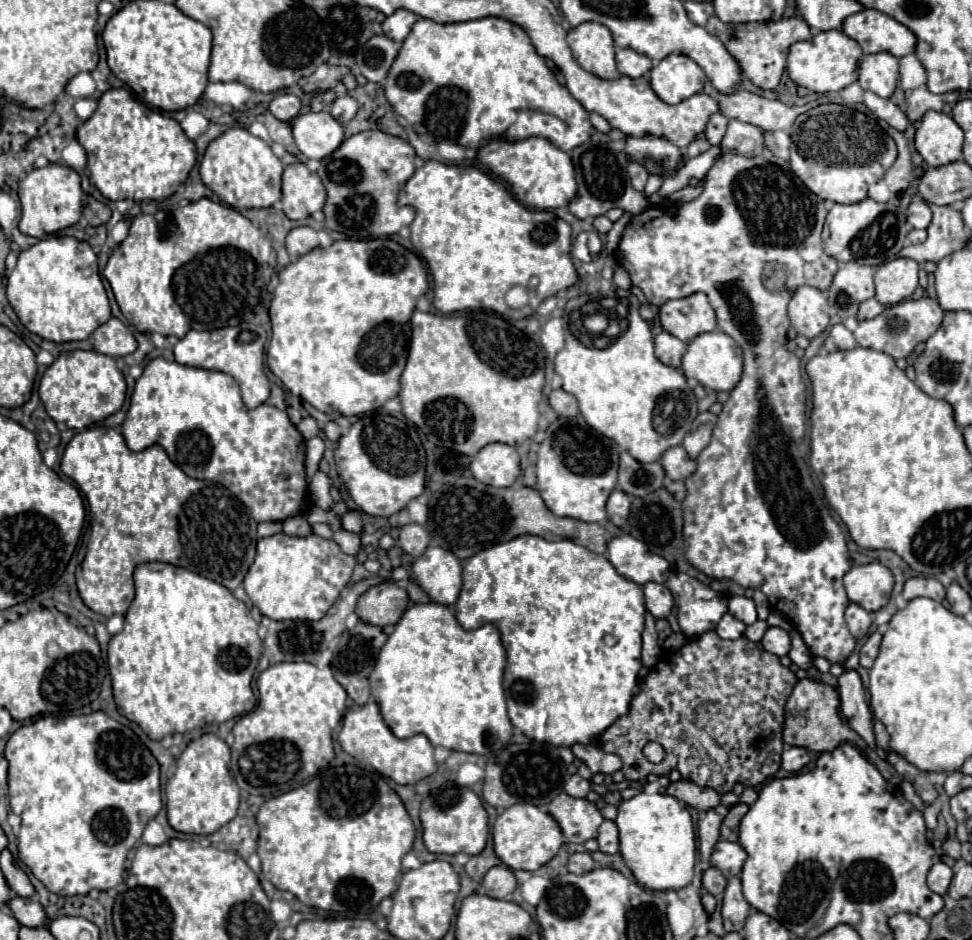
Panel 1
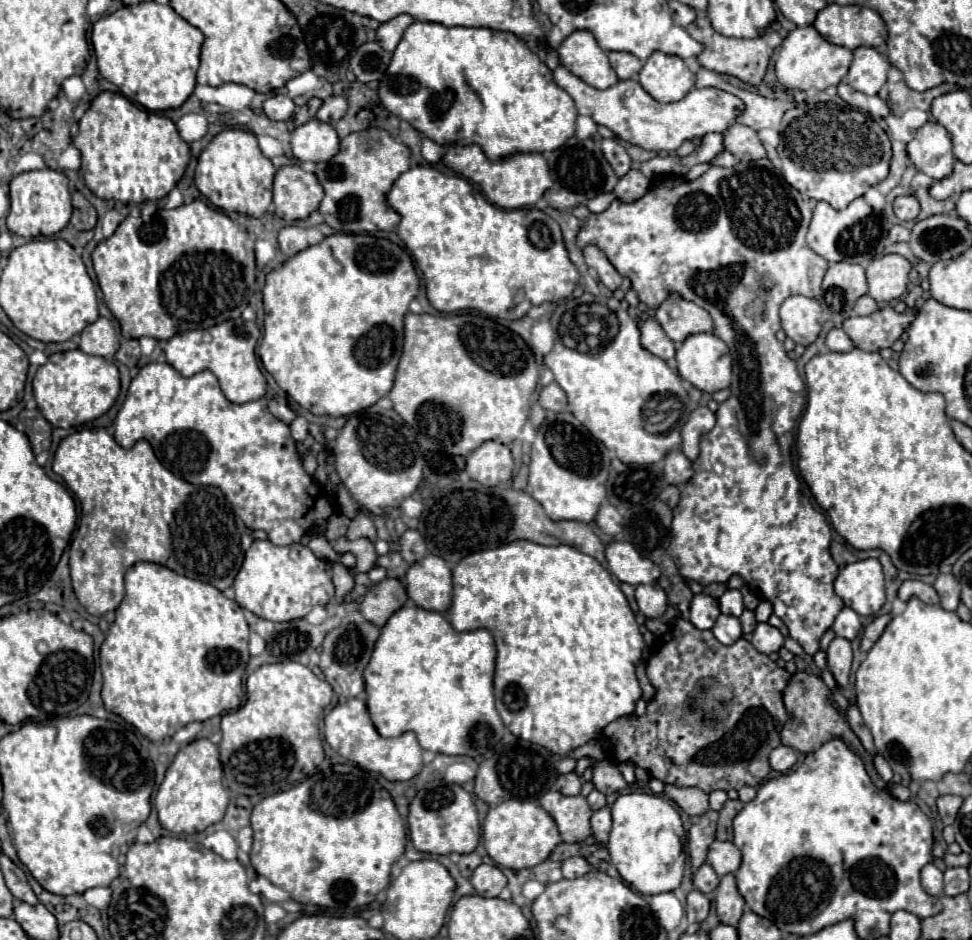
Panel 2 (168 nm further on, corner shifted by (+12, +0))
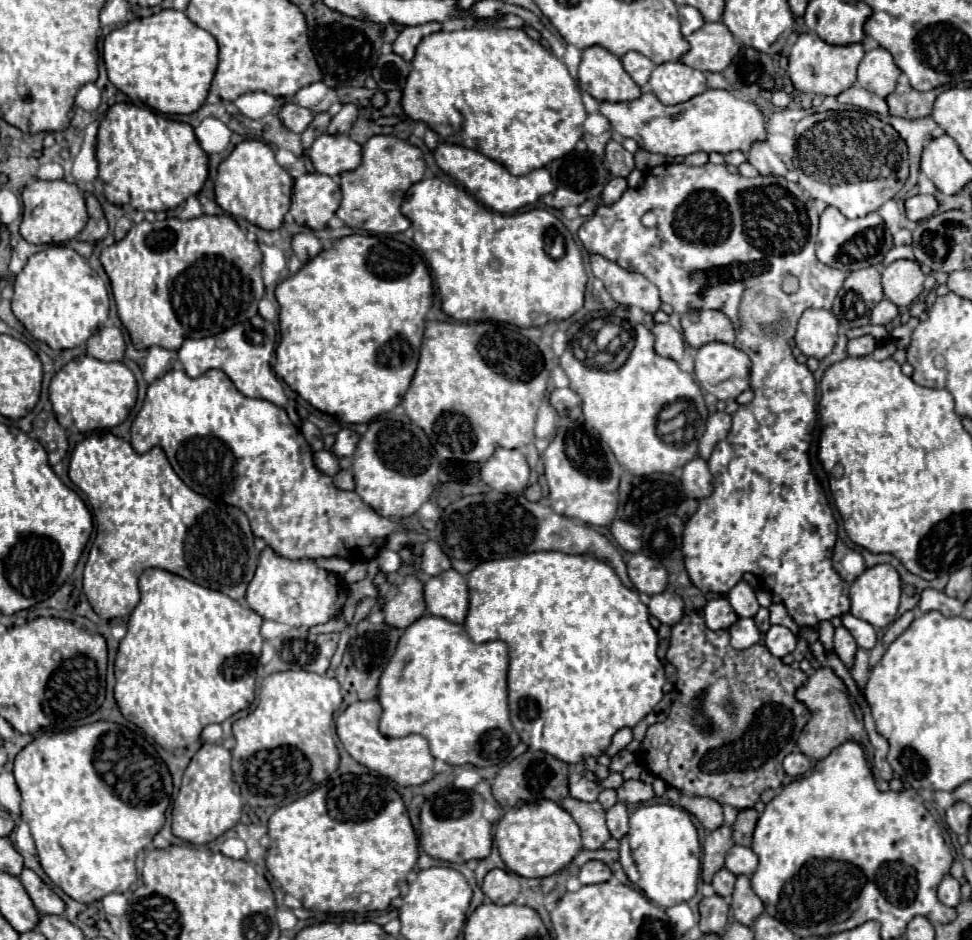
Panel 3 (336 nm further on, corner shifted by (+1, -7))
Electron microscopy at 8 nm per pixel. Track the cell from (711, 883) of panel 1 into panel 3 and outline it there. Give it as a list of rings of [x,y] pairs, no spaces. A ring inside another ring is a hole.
[[[726,868],[718,870],[718,874],[714,874],[714,880],[712,880],[712,888],[718,896],[730,896],[732,890],[734,890],[734,882],[736,882],[736,876],[730,874]]]

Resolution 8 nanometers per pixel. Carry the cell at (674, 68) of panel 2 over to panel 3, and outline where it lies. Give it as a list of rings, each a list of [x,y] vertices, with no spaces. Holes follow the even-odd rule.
[[[664,62],[654,68],[650,88],[662,104],[682,104],[706,90],[706,76],[684,62]]]

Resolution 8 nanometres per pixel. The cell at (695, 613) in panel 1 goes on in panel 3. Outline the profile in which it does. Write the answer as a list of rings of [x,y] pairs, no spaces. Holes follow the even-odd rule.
[[[716,598],[704,606],[704,620],[710,630],[726,630],[738,620],[738,614],[734,614],[728,600]]]

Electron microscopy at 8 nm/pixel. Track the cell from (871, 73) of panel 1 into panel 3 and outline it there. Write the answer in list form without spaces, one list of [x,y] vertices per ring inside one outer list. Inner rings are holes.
[[[876,48],[864,54],[858,66],[858,86],[886,98],[896,88],[896,80],[900,70],[894,66],[890,52],[884,48]]]

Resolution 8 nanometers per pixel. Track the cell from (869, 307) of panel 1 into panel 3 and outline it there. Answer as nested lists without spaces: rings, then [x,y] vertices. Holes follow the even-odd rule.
[[[880,300],[872,314],[870,314],[870,324],[888,324],[898,316],[898,306],[894,306],[890,300]]]

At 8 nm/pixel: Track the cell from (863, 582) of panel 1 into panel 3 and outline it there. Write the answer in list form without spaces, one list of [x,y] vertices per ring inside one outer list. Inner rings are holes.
[[[890,564],[866,568],[850,584],[850,614],[876,628],[888,626],[900,604],[900,576]]]

